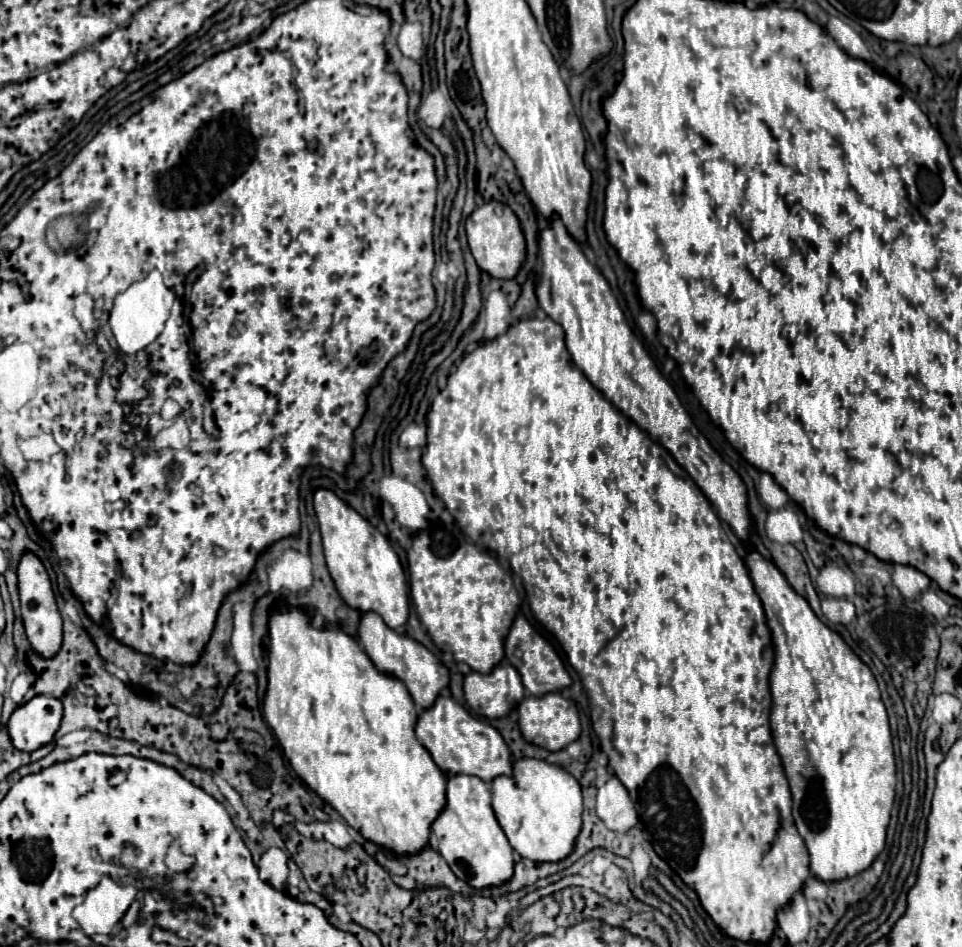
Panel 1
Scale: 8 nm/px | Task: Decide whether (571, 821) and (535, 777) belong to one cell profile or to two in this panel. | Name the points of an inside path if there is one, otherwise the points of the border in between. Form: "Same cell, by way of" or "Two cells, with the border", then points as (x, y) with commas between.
Same cell, by way of (549, 802)

